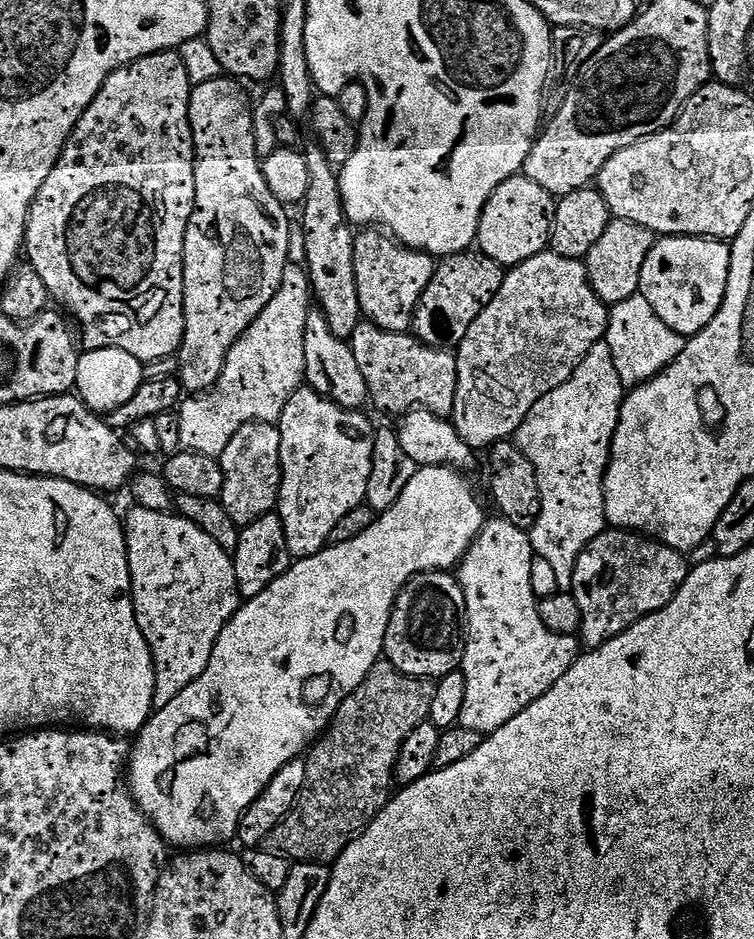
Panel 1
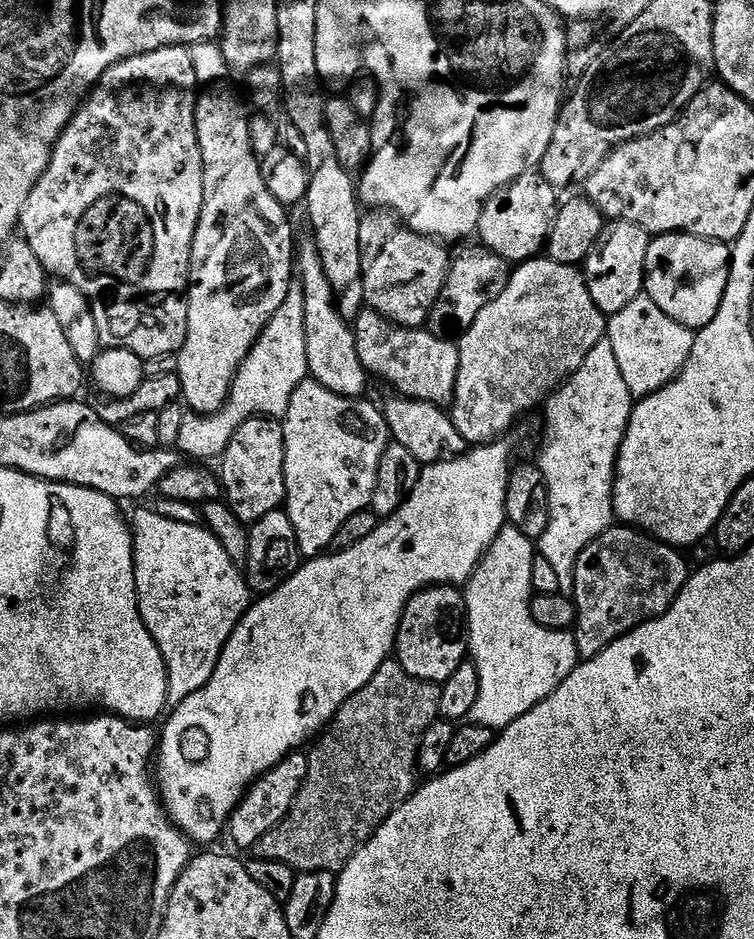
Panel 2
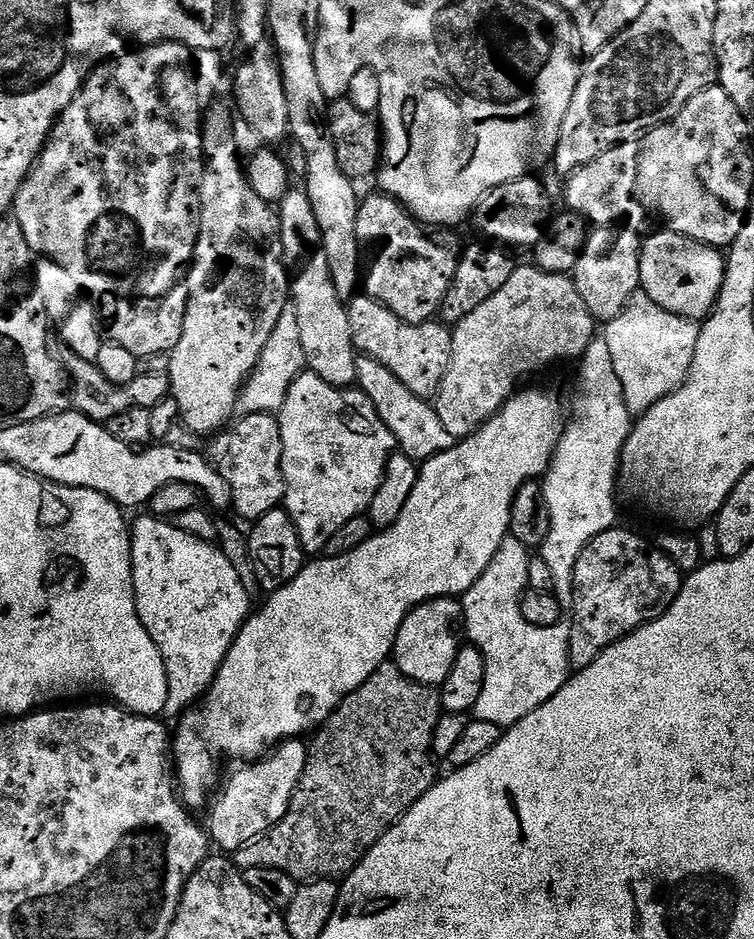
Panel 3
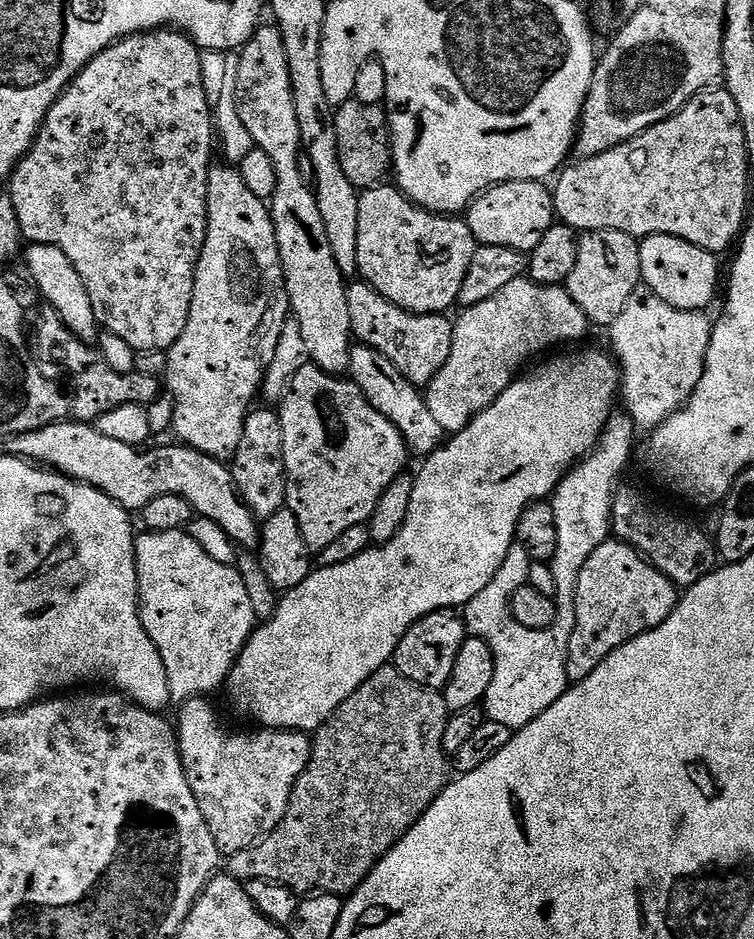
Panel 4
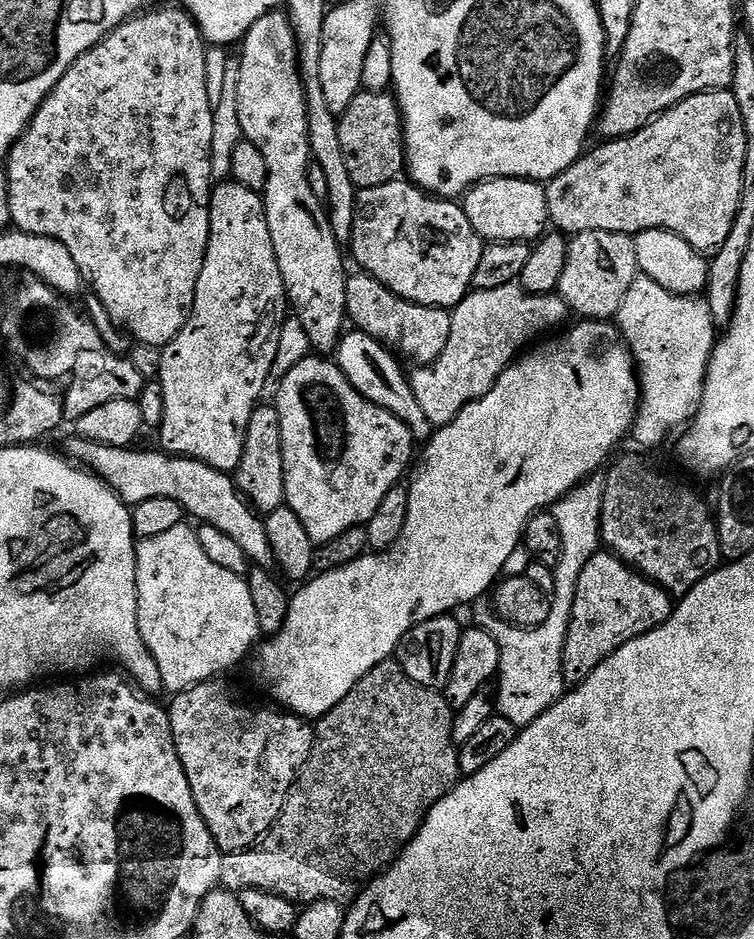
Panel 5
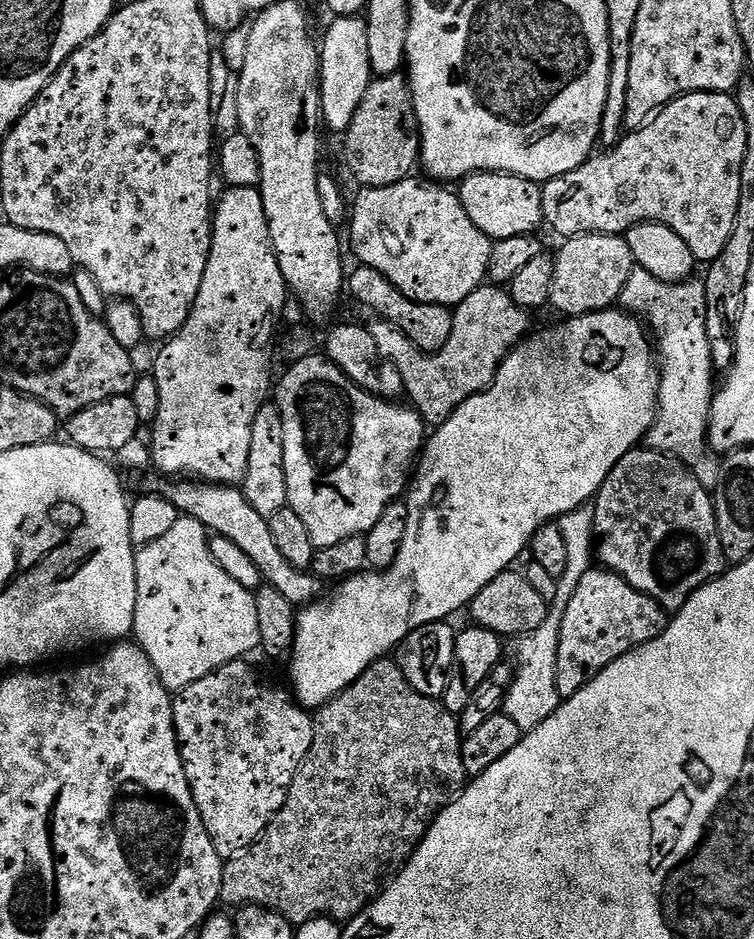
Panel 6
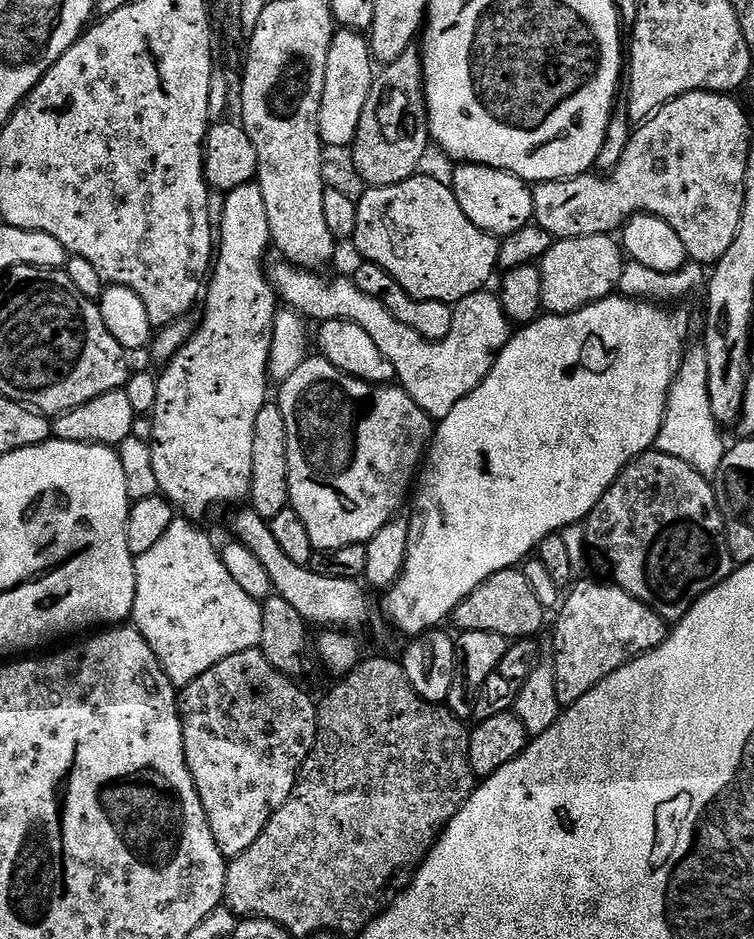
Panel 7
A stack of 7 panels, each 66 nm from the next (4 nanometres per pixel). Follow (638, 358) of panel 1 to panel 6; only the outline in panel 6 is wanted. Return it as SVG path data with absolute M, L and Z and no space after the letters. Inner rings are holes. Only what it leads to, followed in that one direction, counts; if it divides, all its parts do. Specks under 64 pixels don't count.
M633 267L618 302L626 312L643 318L647 327L653 331L656 341L660 366L659 402L656 420L644 439L645 447L679 459L695 474L706 490L714 492L718 478L721 476L721 461L715 453L708 452L707 443L708 422L712 413L716 383L714 384L712 378L714 369L710 354L709 334L706 333L706 290L703 281L692 278L683 284L664 283L649 271Z

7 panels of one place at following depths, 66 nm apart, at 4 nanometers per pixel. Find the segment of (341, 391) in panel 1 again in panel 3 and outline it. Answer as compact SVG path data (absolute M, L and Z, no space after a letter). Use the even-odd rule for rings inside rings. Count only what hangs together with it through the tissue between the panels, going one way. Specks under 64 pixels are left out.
M290 190L278 204L280 218L280 234L284 246L284 260L294 273L290 280L290 296L294 301L298 331L302 333L302 350L305 365L318 374L330 386L335 388L352 388L356 384L356 361L358 353L354 346L354 334L350 334L350 314L348 305L340 297L331 277L330 262L326 262L326 250L322 242L322 230L318 226L318 218L314 216L314 206L310 206L307 191Z

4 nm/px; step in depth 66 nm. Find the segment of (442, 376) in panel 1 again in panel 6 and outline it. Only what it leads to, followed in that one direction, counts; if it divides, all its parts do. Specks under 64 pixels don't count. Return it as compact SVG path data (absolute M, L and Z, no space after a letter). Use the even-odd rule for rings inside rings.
M356 266L353 272L351 269L346 276L346 292L347 295L352 295L362 307L373 308L379 319L387 320L392 327L397 328L402 334L406 334L406 338L410 342L414 342L416 347L425 354L437 352L442 346L446 346L446 342L450 338L453 314L451 307L442 304L419 304L406 298L406 294L402 294L402 290L398 290L386 278L382 278L382 274L378 274L378 270L370 270L363 266Z

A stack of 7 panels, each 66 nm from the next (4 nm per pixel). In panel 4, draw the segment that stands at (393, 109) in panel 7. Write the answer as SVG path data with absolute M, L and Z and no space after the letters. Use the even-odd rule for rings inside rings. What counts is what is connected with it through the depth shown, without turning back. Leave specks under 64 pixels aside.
M354 98L347 100L335 109L334 134L338 134L338 162L342 162L342 171L357 190L375 188L387 177L384 175L389 175L392 167L392 129L388 126L387 111L381 105L358 102Z

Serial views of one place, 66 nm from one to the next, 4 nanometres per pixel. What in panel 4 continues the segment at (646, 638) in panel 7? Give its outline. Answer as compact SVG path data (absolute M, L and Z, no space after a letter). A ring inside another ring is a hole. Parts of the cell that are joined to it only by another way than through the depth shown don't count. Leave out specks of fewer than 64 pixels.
M609 538L586 558L586 566L582 566L582 574L578 574L578 586L572 601L574 602L574 626L572 637L568 643L568 665L566 674L569 681L585 680L614 650L618 650L626 642L662 626L666 618L676 608L681 593L678 585L662 570L652 565L651 560L633 544L626 544L623 540Z

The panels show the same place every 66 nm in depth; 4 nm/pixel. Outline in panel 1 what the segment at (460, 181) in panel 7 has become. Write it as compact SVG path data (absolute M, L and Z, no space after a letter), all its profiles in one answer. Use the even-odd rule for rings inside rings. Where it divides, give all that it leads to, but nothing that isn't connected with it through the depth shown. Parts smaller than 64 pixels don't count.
M517 174L502 182L498 190L490 194L482 210L476 235L479 251L484 252L486 258L494 258L494 262L508 270L534 258L549 247L557 203L557 197L542 190L538 182L534 182L526 175Z

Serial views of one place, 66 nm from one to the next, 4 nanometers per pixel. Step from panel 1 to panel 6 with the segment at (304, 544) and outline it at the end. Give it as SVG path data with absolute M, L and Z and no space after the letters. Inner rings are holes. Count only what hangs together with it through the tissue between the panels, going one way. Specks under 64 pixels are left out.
M323 355L307 356L289 368L292 369L281 380L279 377L274 392L274 403L282 414L286 446L288 507L302 518L310 534L310 542L314 542L317 549L334 546L345 538L364 536L374 522L382 518L386 506L397 503L405 495L426 443L424 420L411 406L403 408L403 403L384 400L362 390L338 365Z

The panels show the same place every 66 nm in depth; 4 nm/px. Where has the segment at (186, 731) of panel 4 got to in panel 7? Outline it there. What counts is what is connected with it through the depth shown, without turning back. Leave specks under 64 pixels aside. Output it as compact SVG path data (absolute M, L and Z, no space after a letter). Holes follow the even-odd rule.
M251 648L222 658L206 674L198 674L194 682L179 689L186 766L194 778L202 810L206 810L210 834L214 834L214 842L225 858L240 856L258 842L272 815L290 798L296 776L314 746L318 704L296 684L293 677L274 670L259 648Z

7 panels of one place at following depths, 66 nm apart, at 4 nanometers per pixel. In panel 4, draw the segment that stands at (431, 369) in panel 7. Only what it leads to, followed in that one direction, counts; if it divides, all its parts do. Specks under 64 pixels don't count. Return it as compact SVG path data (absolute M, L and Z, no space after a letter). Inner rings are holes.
M521 278L510 282L510 286L502 286L486 302L478 302L474 306L463 309L460 317L454 320L454 342L450 346L450 358L442 370L426 385L423 393L428 403L430 414L438 421L438 426L446 434L461 432L473 417L486 410L497 400L512 381L517 379L520 367L531 356L544 352L547 348L556 348L559 344L572 344L580 340L590 329L588 316L568 293L567 287L558 284L539 284L531 278Z

